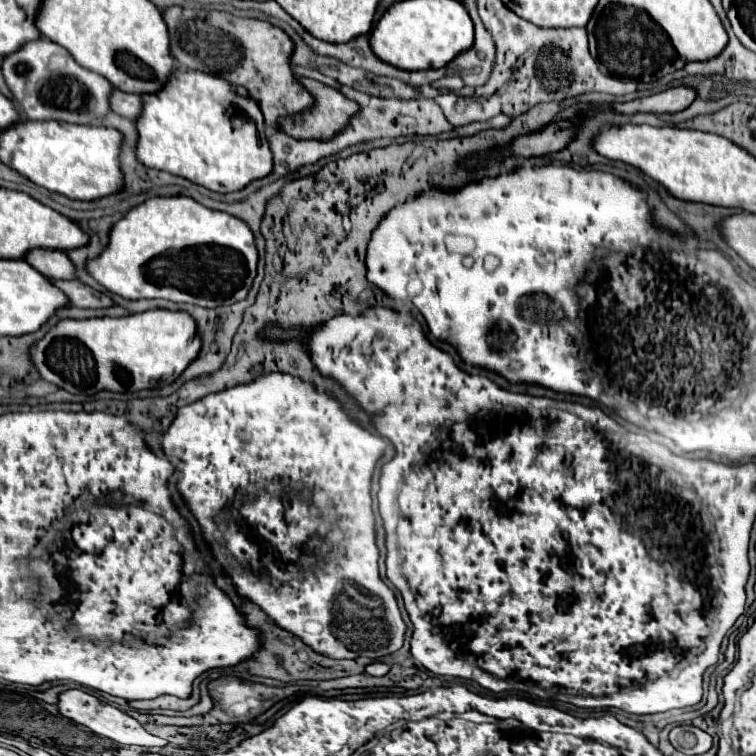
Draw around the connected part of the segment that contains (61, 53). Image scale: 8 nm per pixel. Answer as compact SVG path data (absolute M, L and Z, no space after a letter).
M39 39L39 43L27 43L27 47L7 55L1 67L13 97L25 109L31 121L65 121L75 125L97 125L109 111L109 97L115 91L107 79L95 71L89 71L75 63L65 47Z

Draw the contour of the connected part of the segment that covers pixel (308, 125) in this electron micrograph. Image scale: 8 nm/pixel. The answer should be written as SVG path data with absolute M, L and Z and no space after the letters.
M301 79L301 83L315 97L315 105L305 115L295 115L293 117L295 119L295 125L289 125L289 119L285 119L281 123L281 129L285 133L289 133L291 137L295 137L295 139L323 139L323 141L329 141L337 133L341 133L351 123L351 119L359 113L359 105L355 101L347 99L339 89L329 87L329 85L323 85L323 83L313 81L313 79Z

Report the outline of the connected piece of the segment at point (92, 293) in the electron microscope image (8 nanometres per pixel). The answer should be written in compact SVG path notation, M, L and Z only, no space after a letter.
M51 279L51 283L55 283L59 289L67 291L71 305L73 307L113 307L113 299L105 293L99 293L95 289L91 289L89 285L83 285L81 281L55 281Z

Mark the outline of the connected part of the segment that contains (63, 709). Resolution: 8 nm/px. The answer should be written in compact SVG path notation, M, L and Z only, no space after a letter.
M67 689L67 691L59 693L57 709L59 709L59 713L61 713L63 717L71 719L73 723L85 725L85 727L89 727L95 735L107 737L107 739L111 739L111 741L115 741L115 743L121 743L121 745L143 745L143 747L167 745L165 739L159 739L159 737L147 733L137 719L129 717L127 713L119 711L117 707L113 707L113 705L109 705L109 703L99 701L95 695L89 695L89 693L85 693L83 689Z

